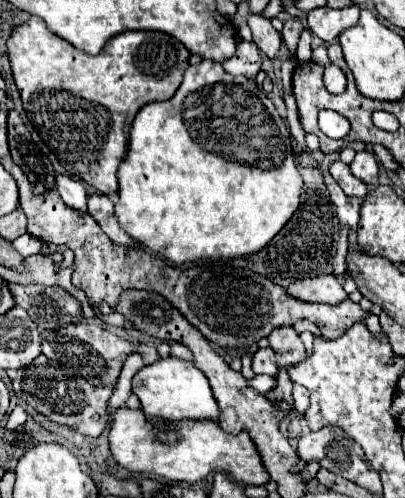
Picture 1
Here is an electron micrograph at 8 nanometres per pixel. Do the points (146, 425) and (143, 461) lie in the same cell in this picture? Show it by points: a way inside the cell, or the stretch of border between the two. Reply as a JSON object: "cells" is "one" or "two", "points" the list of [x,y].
{"cells":"one","points":[[147,443]]}

